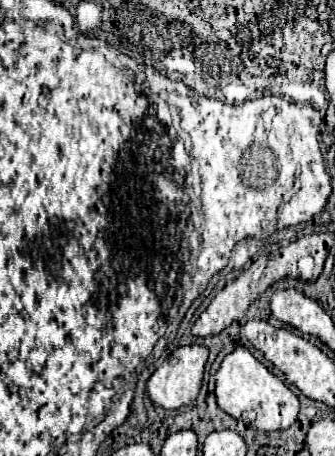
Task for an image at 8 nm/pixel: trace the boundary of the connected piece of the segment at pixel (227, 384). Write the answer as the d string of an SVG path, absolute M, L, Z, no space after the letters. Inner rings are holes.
M237 347L223 359L215 373L215 395L217 405L225 413L255 425L259 431L287 429L299 415L299 397L275 373L271 373L269 367L257 361L247 347Z

